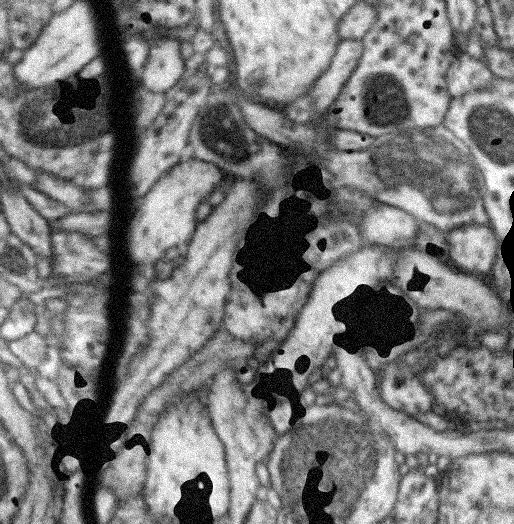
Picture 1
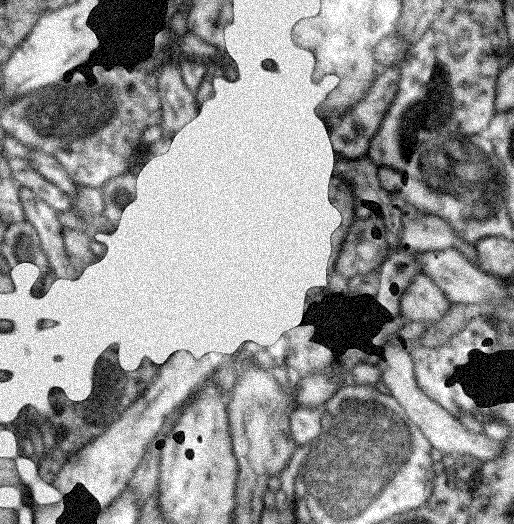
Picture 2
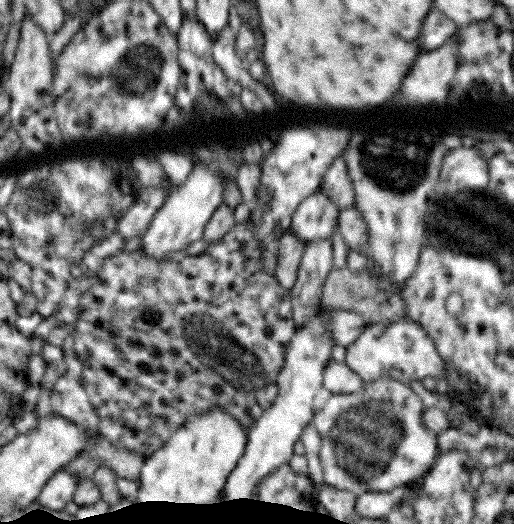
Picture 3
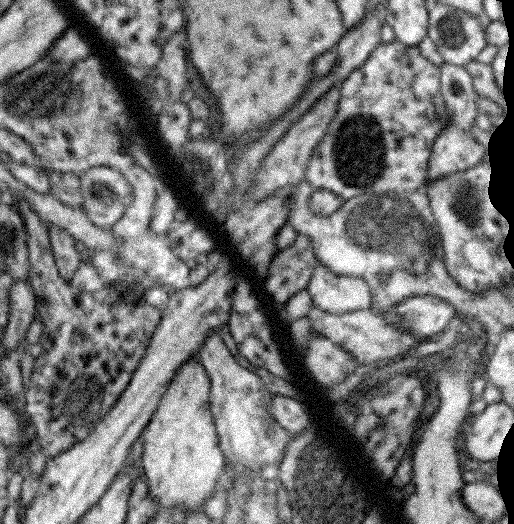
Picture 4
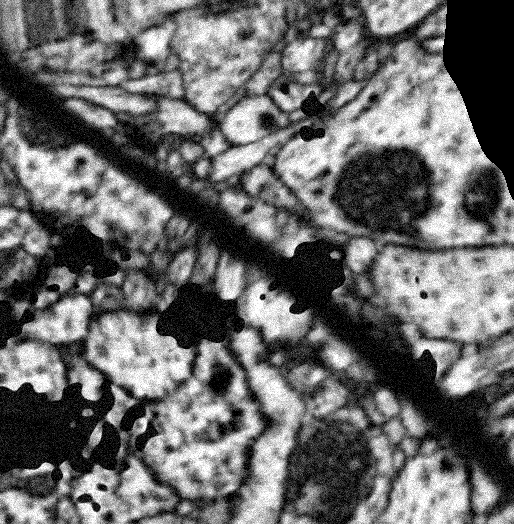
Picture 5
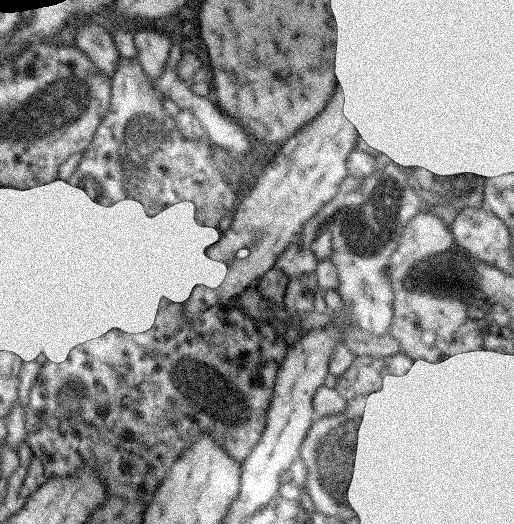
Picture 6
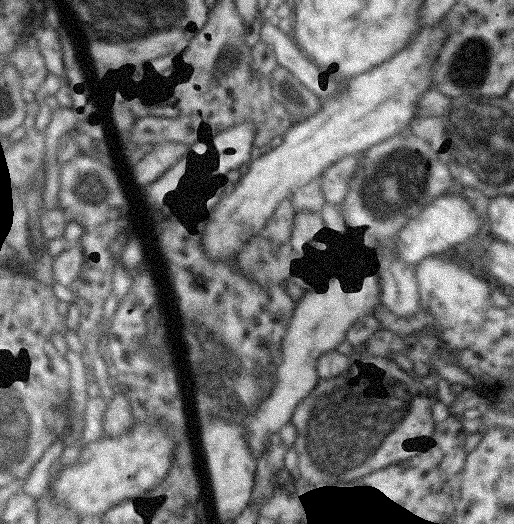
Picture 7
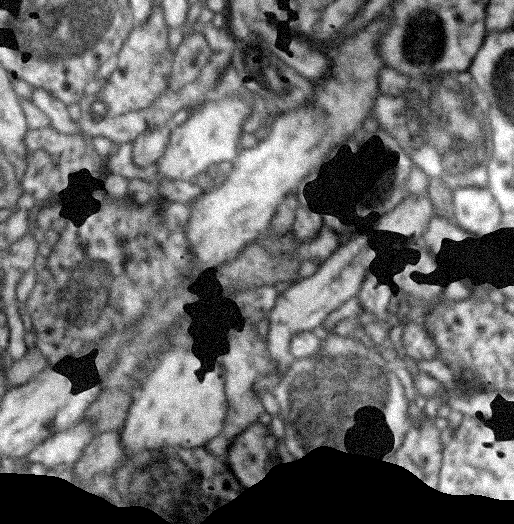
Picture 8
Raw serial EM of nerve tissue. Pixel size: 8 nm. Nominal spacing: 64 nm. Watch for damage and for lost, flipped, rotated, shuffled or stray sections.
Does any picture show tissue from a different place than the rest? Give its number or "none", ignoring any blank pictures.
5

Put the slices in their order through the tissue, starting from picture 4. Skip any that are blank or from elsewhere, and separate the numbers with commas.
4, 2, 1, 8, 7, 6, 3

